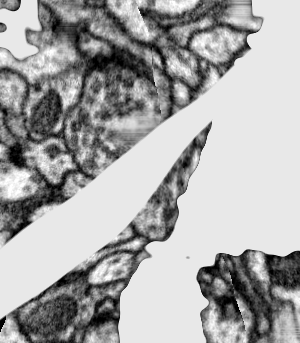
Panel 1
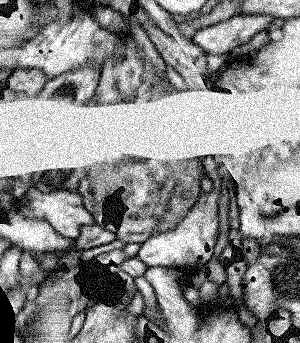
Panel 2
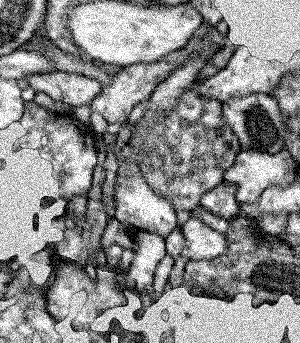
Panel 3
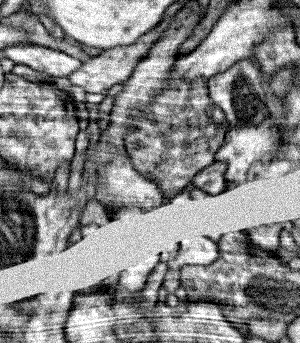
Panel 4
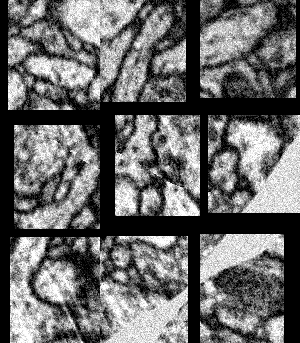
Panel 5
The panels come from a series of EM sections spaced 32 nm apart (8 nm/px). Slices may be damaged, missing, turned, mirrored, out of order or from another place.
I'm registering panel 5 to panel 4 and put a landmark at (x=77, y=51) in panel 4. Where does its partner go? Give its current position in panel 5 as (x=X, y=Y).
(x=93, y=58)

